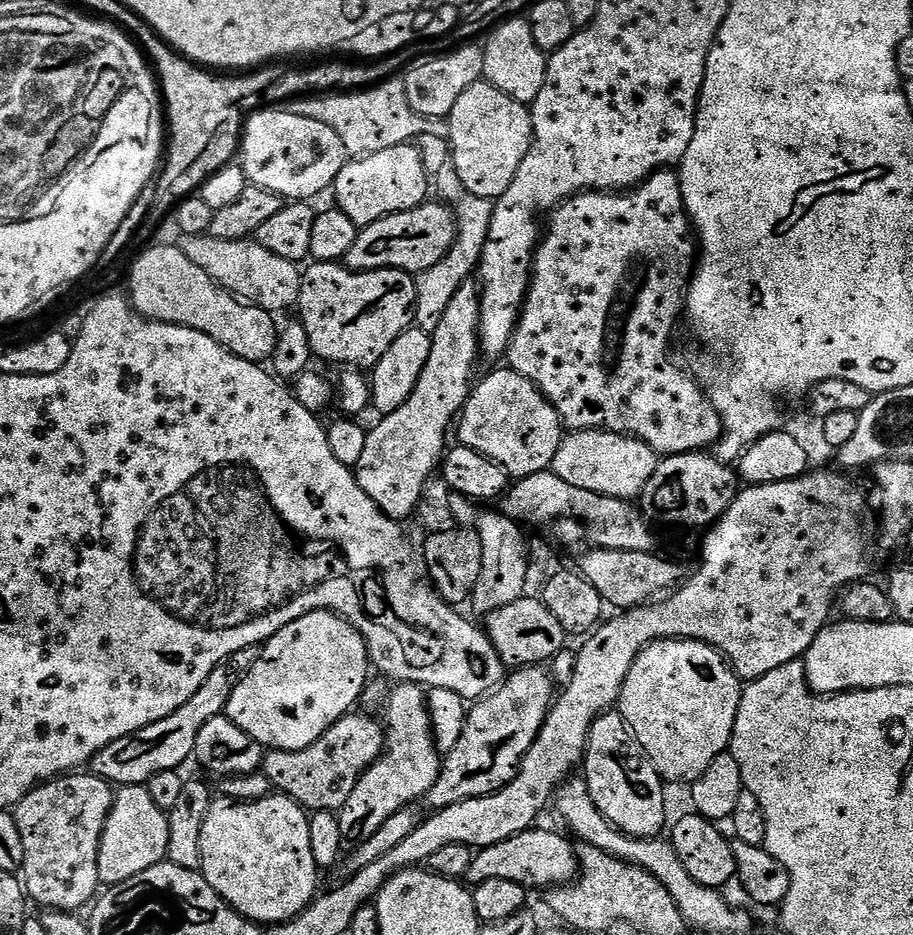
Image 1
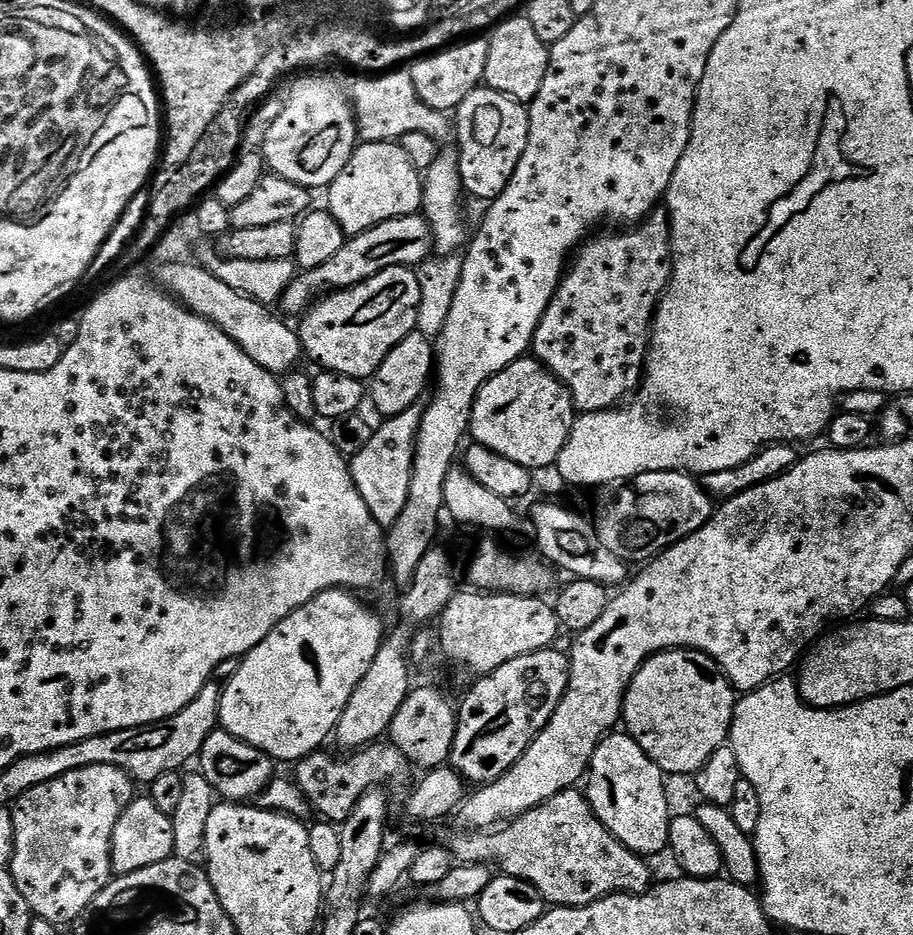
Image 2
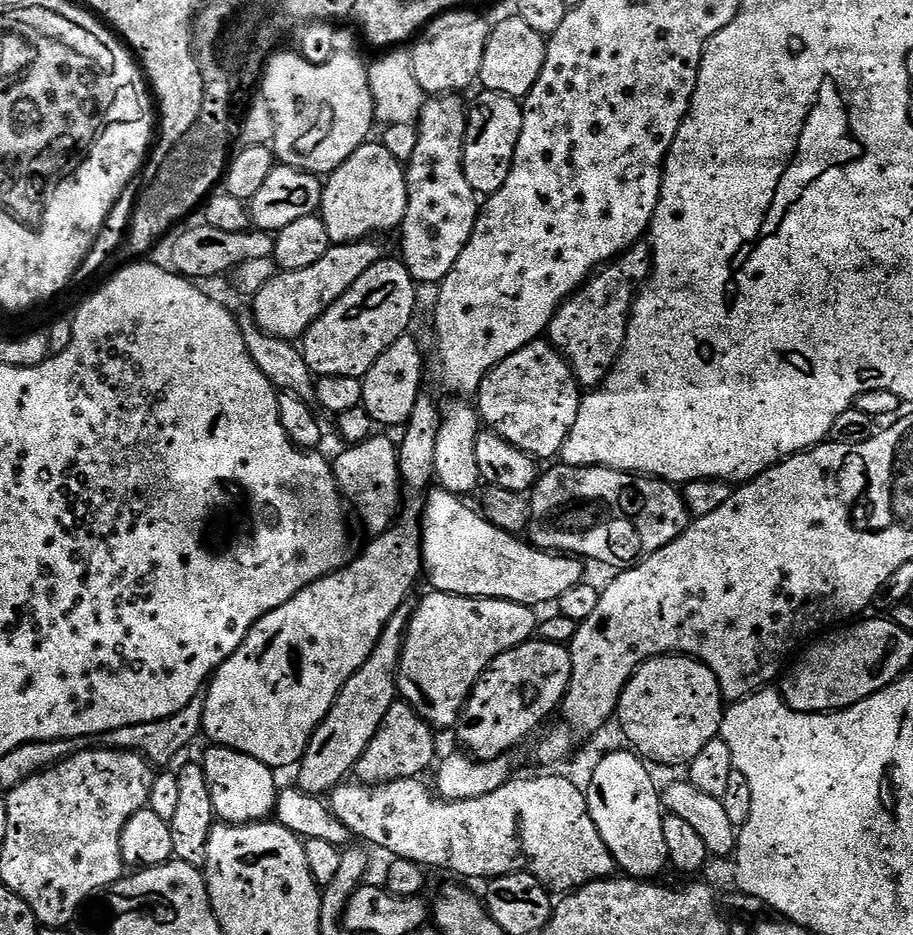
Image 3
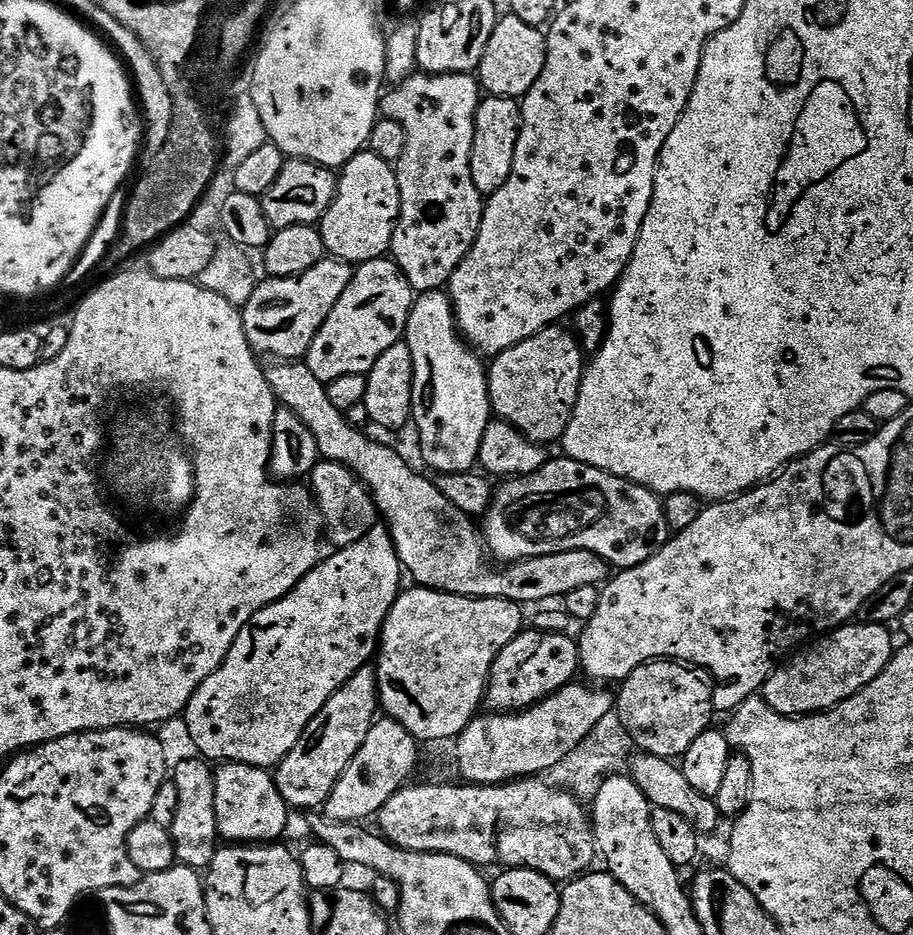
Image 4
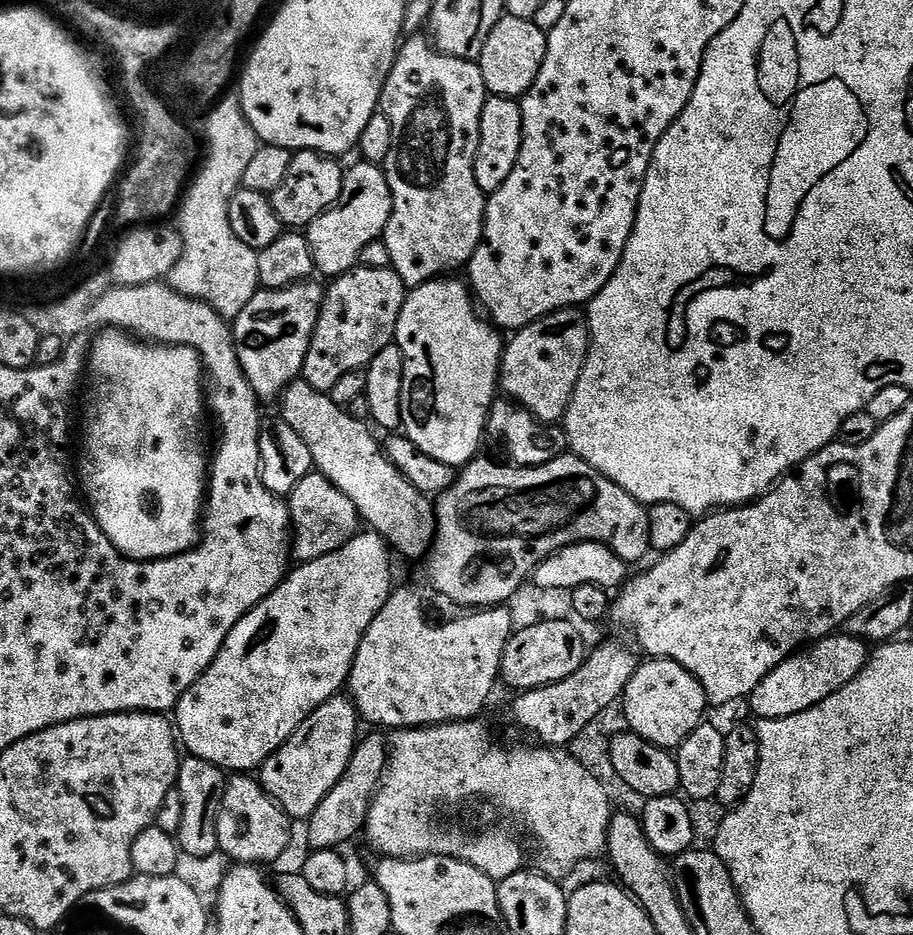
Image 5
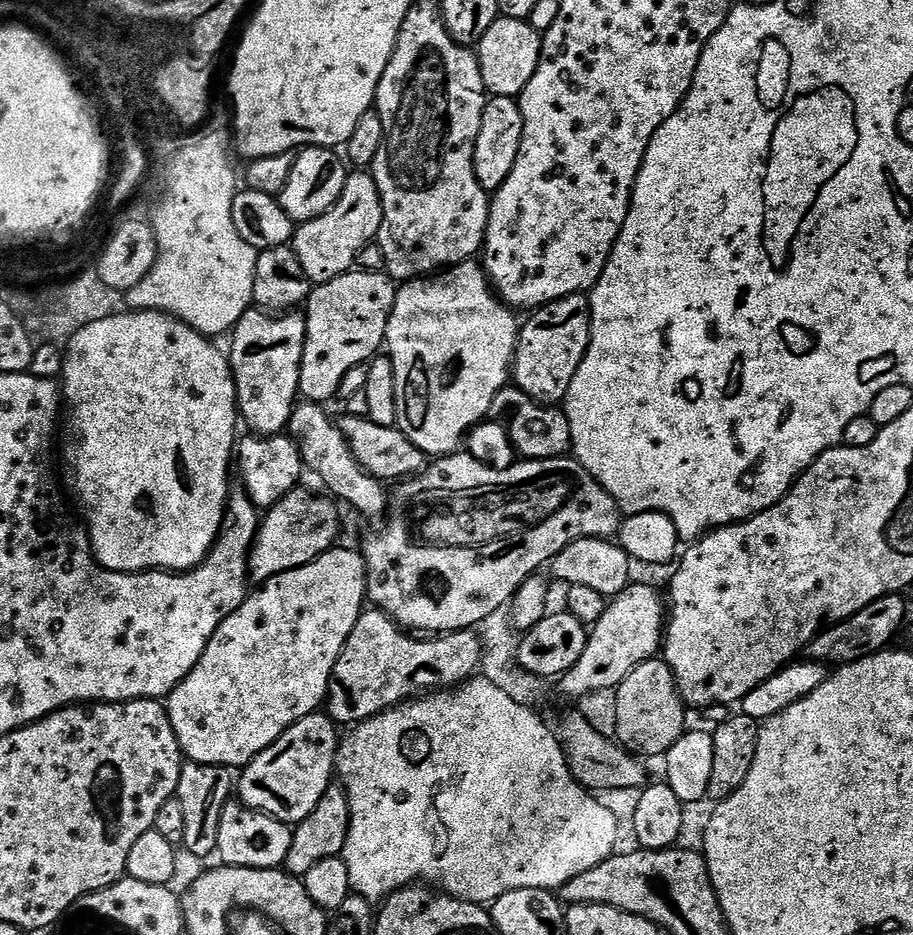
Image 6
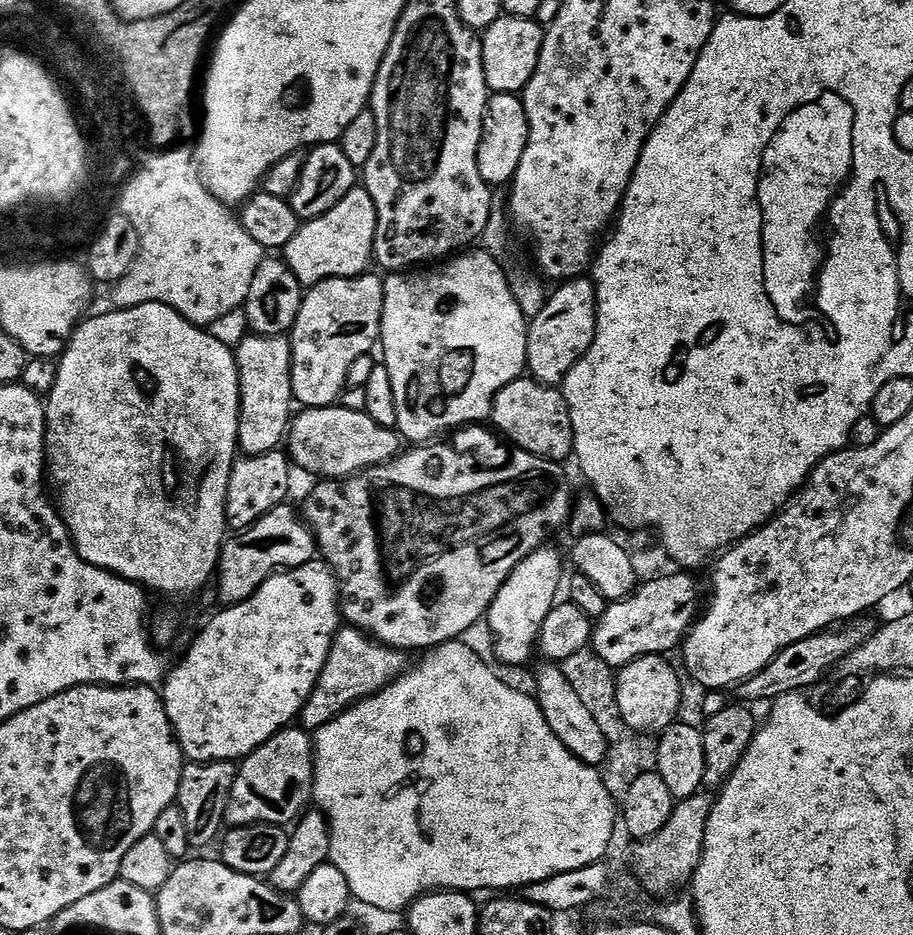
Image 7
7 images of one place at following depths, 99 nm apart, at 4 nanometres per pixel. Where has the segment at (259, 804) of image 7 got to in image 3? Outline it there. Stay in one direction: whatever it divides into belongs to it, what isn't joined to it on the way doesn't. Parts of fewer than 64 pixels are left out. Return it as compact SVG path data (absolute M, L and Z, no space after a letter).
M406 602L390 618L390 622L382 630L370 658L344 683L334 706L326 714L326 718L316 727L310 742L301 758L298 771L300 780L298 786L303 792L313 794L328 794L344 776L355 769L358 758L370 746L374 734L382 726L382 718L386 718L386 710L397 703L396 671L400 665L400 655L404 645L404 633L408 631L408 621L411 620L414 608Z

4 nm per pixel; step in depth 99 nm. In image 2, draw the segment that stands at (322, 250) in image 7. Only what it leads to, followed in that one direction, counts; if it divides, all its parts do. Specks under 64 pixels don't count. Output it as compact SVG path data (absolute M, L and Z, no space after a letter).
M364 142L352 151L350 162L326 189L327 211L351 238L394 218L417 215L424 207L424 181L410 166L410 158L398 142Z

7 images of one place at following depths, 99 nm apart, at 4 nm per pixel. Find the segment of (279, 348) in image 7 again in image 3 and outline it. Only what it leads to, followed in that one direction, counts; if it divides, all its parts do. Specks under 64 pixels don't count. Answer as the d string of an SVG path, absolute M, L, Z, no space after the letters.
M369 238L357 240L355 244L333 244L324 257L318 262L314 262L314 266L306 266L306 270L277 271L276 276L270 278L270 282L266 282L266 286L262 286L262 290L258 290L256 296L251 297L252 309L250 312L257 326L263 332L269 332L272 336L277 336L283 340L299 341L308 331L308 327L327 308L334 306L334 302L338 302L338 298L342 298L342 294L346 294L346 290L350 290L350 286L354 286L354 282L358 282L358 278L362 278L362 274L366 274L366 270L370 270L370 266L374 266L380 261L382 252L380 252L379 246L375 244L376 242L375 239Z

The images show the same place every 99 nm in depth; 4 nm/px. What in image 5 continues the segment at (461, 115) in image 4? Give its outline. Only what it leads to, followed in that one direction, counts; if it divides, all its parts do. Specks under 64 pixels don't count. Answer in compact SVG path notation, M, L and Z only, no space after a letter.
M424 34L409 35L407 39L399 45L396 53L396 61L390 70L390 74L386 78L384 89L380 95L379 111L390 122L390 130L392 131L390 154L386 154L382 165L384 177L390 186L390 194L392 195L392 217L388 220L386 227L384 227L382 245L384 244L385 250L388 251L389 261L387 260L387 263L390 265L392 271L398 274L398 278L402 278L402 282L409 289L416 288L428 280L443 277L445 274L451 273L448 272L451 268L463 269L468 261L472 259L474 250L478 247L481 238L484 236L486 193L480 189L478 182L474 178L474 162L476 161L476 151L478 150L478 142L480 141L482 110L489 95L488 87L482 78L482 70L477 61L450 58L446 54L442 54L438 49L432 47L429 37Z

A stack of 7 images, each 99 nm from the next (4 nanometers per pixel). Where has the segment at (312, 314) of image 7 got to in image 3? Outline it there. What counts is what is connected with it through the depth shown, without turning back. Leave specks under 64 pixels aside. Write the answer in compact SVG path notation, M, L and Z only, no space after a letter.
M381 258L308 327L302 337L306 366L317 377L365 376L380 355L411 329L416 291L416 281L399 259Z

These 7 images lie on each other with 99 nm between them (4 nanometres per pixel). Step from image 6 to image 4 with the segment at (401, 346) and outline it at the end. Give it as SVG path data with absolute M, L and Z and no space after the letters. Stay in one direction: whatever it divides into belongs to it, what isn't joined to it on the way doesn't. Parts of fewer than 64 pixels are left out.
M437 290L434 292L422 292L415 297L408 325L404 331L403 343L410 346L410 358L414 362L414 382L412 383L412 419L411 423L416 424L416 432L420 435L420 452L424 460L433 468L433 473L443 474L445 472L471 472L477 467L480 458L480 447L482 446L482 434L486 434L486 426L489 420L493 419L492 403L488 397L488 373L483 359L466 343L456 327L456 312L452 308L452 297L447 291Z

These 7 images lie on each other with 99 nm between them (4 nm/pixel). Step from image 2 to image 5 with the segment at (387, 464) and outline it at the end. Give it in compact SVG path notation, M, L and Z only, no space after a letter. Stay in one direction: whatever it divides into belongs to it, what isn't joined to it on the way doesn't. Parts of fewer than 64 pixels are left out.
M315 470L309 472L298 486L294 486L291 496L287 497L288 514L290 517L290 528L294 533L294 556L297 561L303 562L322 558L334 550L338 550L357 535L358 517L354 502L338 490L320 472Z

